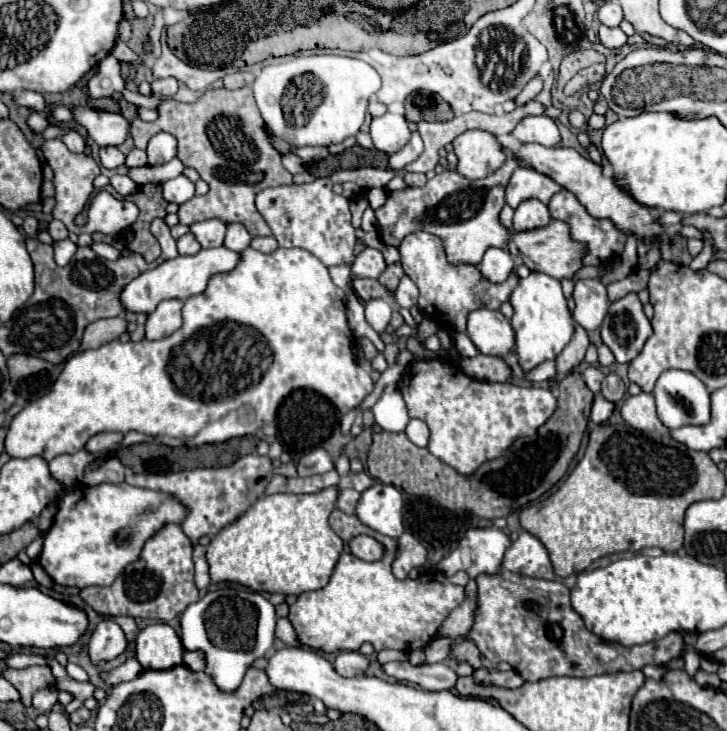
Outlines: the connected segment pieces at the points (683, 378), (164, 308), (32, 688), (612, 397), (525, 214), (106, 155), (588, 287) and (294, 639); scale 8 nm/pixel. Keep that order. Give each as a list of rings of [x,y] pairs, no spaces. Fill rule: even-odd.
[[[669,369],[661,373],[661,377],[655,383],[653,389],[655,401],[657,401],[657,415],[669,429],[679,429],[683,425],[705,425],[711,417],[711,405],[709,405],[709,391],[693,373],[681,371],[681,369]]]
[[[179,299],[161,301],[153,313],[149,313],[145,323],[145,339],[163,339],[181,327],[181,307]]]
[[[31,665],[31,667],[25,667],[25,669],[7,667],[1,675],[3,675],[11,685],[15,685],[15,689],[17,689],[19,695],[21,695],[21,703],[23,703],[25,707],[31,707],[31,697],[33,697],[33,693],[35,693],[37,689],[53,685],[51,669],[49,669],[49,667],[39,667],[39,665]]]
[[[609,373],[609,375],[605,377],[603,385],[601,385],[601,395],[603,395],[607,401],[617,403],[617,401],[621,401],[621,399],[625,397],[625,393],[627,393],[625,383],[623,383],[615,373]]]
[[[525,199],[525,201],[515,209],[513,229],[515,229],[515,231],[535,229],[535,227],[547,225],[549,221],[551,221],[551,215],[549,215],[545,203],[539,203],[537,199]]]
[[[103,147],[99,155],[101,155],[101,165],[107,169],[117,169],[125,165],[125,155],[117,147]]]
[[[581,279],[575,283],[573,299],[575,299],[573,311],[575,321],[587,331],[599,329],[609,309],[607,287],[599,279]]]
[[[277,619],[277,629],[275,629],[275,637],[281,639],[285,645],[291,645],[291,647],[299,647],[299,637],[293,629],[293,625],[287,621],[287,619]]]

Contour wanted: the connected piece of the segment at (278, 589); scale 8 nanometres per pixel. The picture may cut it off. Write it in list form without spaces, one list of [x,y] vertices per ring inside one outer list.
[[[329,487],[313,495],[269,495],[261,497],[251,505],[235,523],[223,527],[217,537],[207,547],[207,563],[211,567],[213,583],[241,583],[257,593],[281,593],[281,595],[301,595],[305,591],[321,589],[329,583],[331,571],[343,553],[343,541],[329,527],[329,515],[335,509],[335,499],[339,487]]]

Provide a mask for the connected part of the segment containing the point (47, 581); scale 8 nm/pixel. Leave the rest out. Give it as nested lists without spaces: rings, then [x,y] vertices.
[[[33,562],[31,565],[31,570],[33,572],[34,578],[38,585],[42,588],[52,588],[54,582],[49,578],[46,571],[39,565],[38,562]]]

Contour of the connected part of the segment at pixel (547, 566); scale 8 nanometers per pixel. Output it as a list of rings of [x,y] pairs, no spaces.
[[[521,531],[519,539],[507,549],[503,557],[503,569],[537,579],[555,579],[547,549],[527,531]]]

